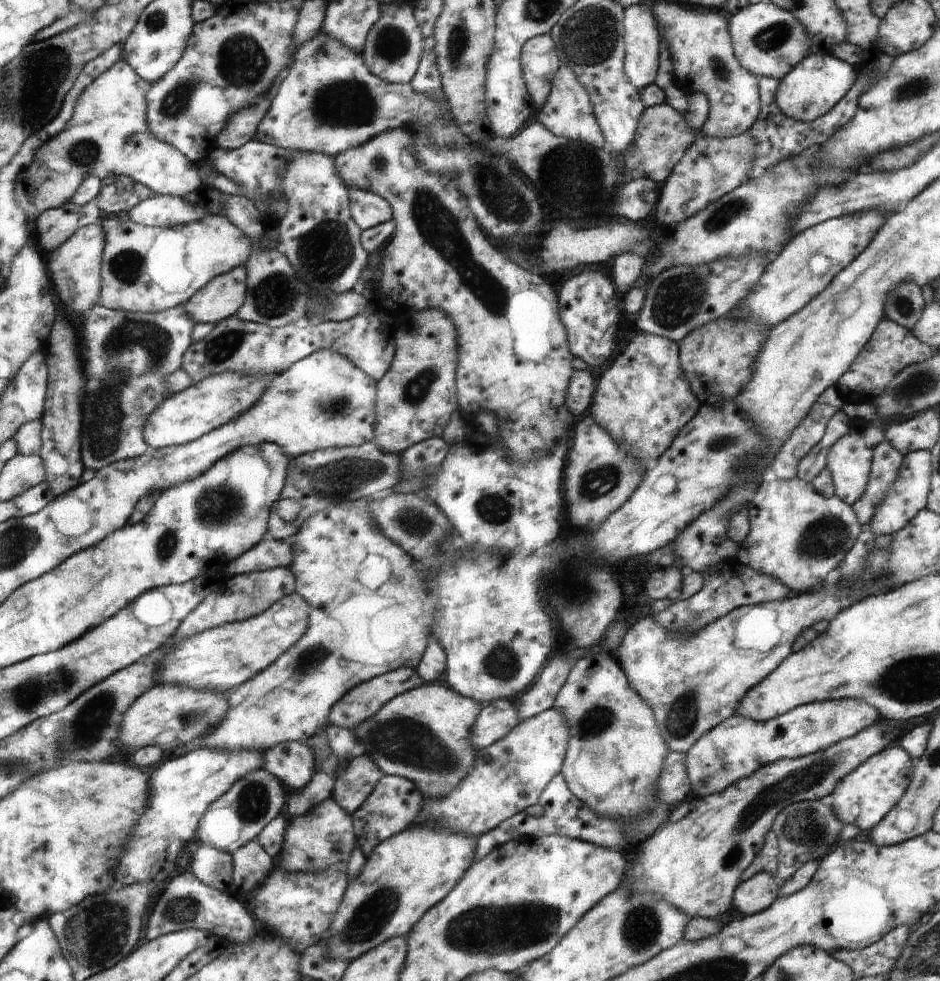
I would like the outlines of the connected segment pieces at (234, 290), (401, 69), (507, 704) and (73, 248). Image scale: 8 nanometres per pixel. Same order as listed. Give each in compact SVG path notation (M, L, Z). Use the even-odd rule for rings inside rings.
M245 266L218 276L209 286L202 288L186 304L187 311L198 323L216 326L233 318L244 307L248 296L248 270Z
M406 1L387 6L379 22L367 35L362 56L370 73L394 85L409 84L417 73L423 52L423 37L413 10Z
M510 700L484 705L472 725L471 746L476 750L487 748L509 734L520 722L516 706Z
M104 219L90 226L80 228L74 238L70 238L60 250L52 254L50 260L50 272L54 272L58 293L64 300L66 308L72 310L74 314L86 314L96 309L102 301L102 262L104 262L104 252L107 246L107 231Z

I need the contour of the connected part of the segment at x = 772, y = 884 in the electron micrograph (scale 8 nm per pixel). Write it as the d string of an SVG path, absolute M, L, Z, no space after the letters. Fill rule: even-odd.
M763 871L749 880L743 880L733 897L733 906L745 915L754 915L771 907L780 895L780 883Z

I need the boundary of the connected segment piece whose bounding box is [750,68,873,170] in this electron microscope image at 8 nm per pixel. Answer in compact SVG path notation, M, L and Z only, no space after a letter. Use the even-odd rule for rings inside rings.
M862 68L859 69L857 71L856 83L831 111L826 112L825 115L814 121L799 122L798 120L786 117L776 105L775 99L777 98L779 81L769 77L758 77L760 111L758 116L756 116L754 125L750 129L753 138L757 141L755 166L766 170L769 167L775 166L780 160L787 157L795 157L809 147L814 148L826 143L836 131L852 120L857 110L858 98L872 78L872 71L862 71Z

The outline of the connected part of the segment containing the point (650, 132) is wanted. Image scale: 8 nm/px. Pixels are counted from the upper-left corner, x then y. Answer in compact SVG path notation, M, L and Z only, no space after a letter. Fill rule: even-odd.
M668 104L646 107L638 124L633 149L623 156L624 172L628 178L648 178L654 182L669 179L672 172L696 142L698 132L680 112Z

